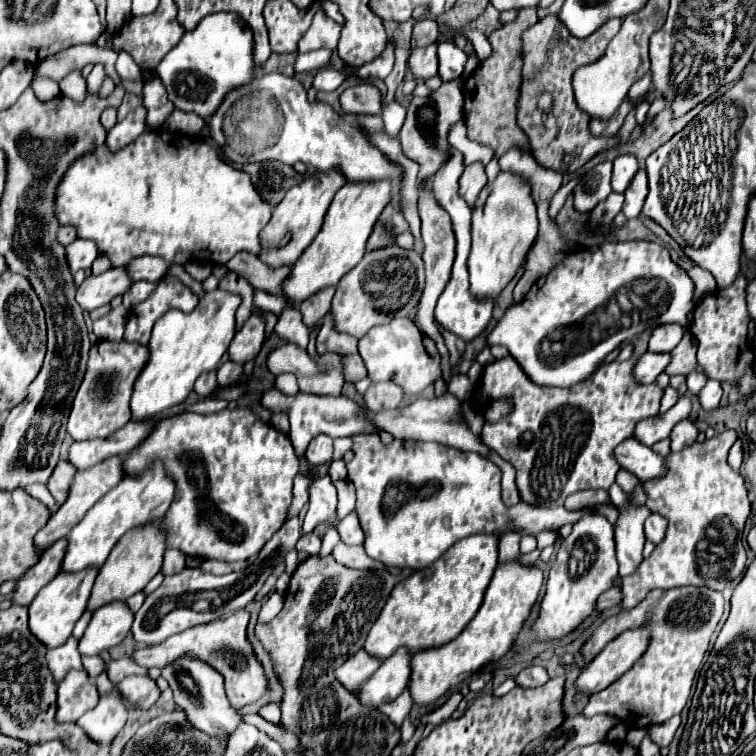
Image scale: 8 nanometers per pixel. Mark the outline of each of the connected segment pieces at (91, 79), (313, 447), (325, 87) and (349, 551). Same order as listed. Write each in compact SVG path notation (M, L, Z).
M97 63L93 70L86 78L87 91L91 93L98 93L104 79L106 77L104 65Z
M316 435L306 447L306 459L310 465L324 465L332 459L332 439L328 435Z
M324 67L316 73L314 87L318 91L334 91L344 83L344 79L346 79L346 73L338 71L338 69L332 69L332 67Z
M338 543L334 547L334 559L344 565L344 567L350 567L350 569L384 569L384 565L380 561L374 561L370 559L366 553L364 553L364 547L358 545L358 547L348 547L344 543Z

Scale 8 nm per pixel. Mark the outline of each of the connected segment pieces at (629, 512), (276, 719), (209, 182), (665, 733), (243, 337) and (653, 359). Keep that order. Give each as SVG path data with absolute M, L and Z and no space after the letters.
M616 483L610 487L610 499L620 507L620 517L616 523L616 555L620 563L620 577L636 573L642 561L644 549L644 521L650 515L646 507L636 507L628 503L628 493L624 493Z
M270 703L270 705L262 707L260 715L262 715L266 721L270 721L270 723L274 723L274 725L280 725L280 709L278 709L274 703Z
M146 129L136 141L132 141L130 145L126 145L124 149L118 149L118 151L110 151L106 145L102 145L100 149L94 149L92 153L86 153L84 157L78 157L68 167L68 173L64 173L60 185L56 187L56 219L60 221L60 227L70 225L70 227L76 229L78 239L94 241L96 247L98 247L98 253L108 255L112 267L126 267L128 261L132 261L132 257L142 257L142 255L162 257L162 259L166 259L170 263L178 263L178 265L182 265L182 263L186 263L190 259L202 259L202 253L206 253L208 261L214 263L214 265L226 265L240 251L248 251L252 255L258 255L262 251L258 235L266 227L266 223L270 221L270 215L272 215L272 205L268 205L268 201L260 199L260 195L256 193L248 173L232 169L228 163L224 163L216 155L214 147L210 143L202 141L200 137L188 137L188 135L182 135L182 133L170 133L166 129L158 129L158 131Z
M675 715L666 721L664 725L652 727L652 729L650 729L650 735L652 735L652 739L654 739L654 741L658 741L658 745L660 745L660 747L668 747L668 745L670 745L670 741L672 741L672 737L674 737L674 733L676 733L676 729L678 729L680 724L680 715Z
M252 311L248 321L240 327L236 337L232 339L232 345L228 349L230 359L236 363L246 363L254 359L262 349L262 341L264 341L264 317L262 311Z
M646 351L640 357L640 361L638 361L636 369L634 369L636 381L638 383L654 383L656 377L660 373L664 373L664 369L670 365L670 361L672 361L672 357L668 353L662 355L662 353L650 353L650 351Z

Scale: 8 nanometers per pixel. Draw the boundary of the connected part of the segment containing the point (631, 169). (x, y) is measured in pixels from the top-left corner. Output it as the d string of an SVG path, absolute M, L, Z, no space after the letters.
M620 155L614 159L614 171L612 171L612 189L616 193L624 193L628 183L638 171L638 163L632 155Z

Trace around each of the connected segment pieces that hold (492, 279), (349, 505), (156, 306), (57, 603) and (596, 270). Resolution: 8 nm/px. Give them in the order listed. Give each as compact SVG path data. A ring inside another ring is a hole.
M500 171L492 183L486 183L480 191L476 205L472 209L472 251L468 257L468 272L470 291L476 297L498 297L502 289L514 279L516 271L520 269L528 249L532 247L538 235L538 217L536 217L536 203L530 193L530 183L510 171Z
M342 479L342 481L334 481L336 485L336 491L338 491L338 513L336 513L336 519L344 519L348 513L354 511L354 501L356 501L356 495L354 495L354 485L348 481L348 479Z
M166 275L164 279L158 281L156 289L146 301L130 309L124 339L148 345L152 325L158 317L166 313L166 309L178 307L180 311L190 313L196 307L196 303L198 303L198 297L182 281L178 281L172 275Z
M82 569L82 573L58 573L40 593L34 597L34 601L28 607L30 613L30 631L48 647L60 647L70 635L76 625L76 621L86 611L86 603L94 585L94 579L98 575L98 569Z
M632 241L602 243L570 253L548 275L540 277L526 293L526 297L504 313L500 323L490 331L487 343L489 346L508 347L510 355L518 361L532 383L544 387L572 387L592 377L592 373L596 373L596 369L604 363L606 355L620 347L624 341L630 341L644 331L652 331L662 323L688 325L694 313L692 297L692 279L670 259L668 251L662 245L652 241L636 241L634 245ZM616 271L632 271L632 279L616 279Z

